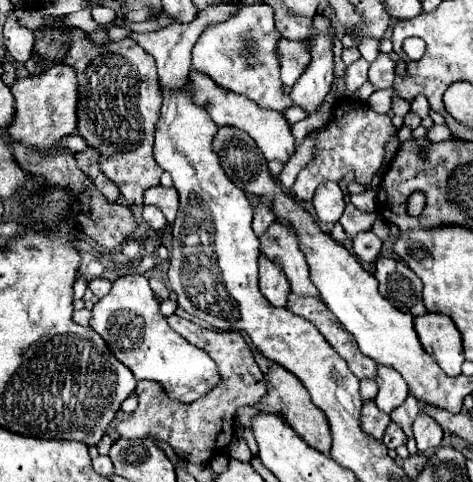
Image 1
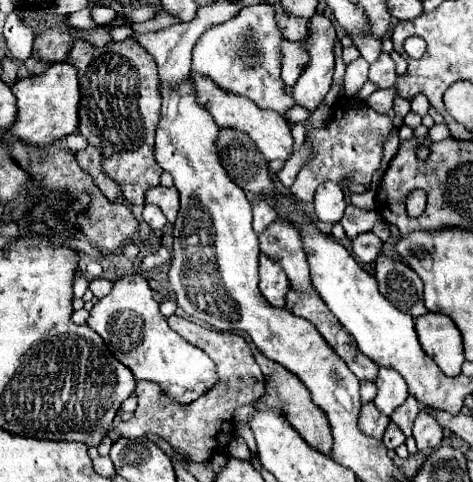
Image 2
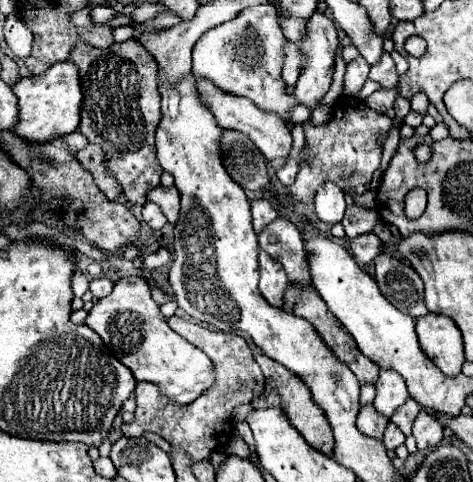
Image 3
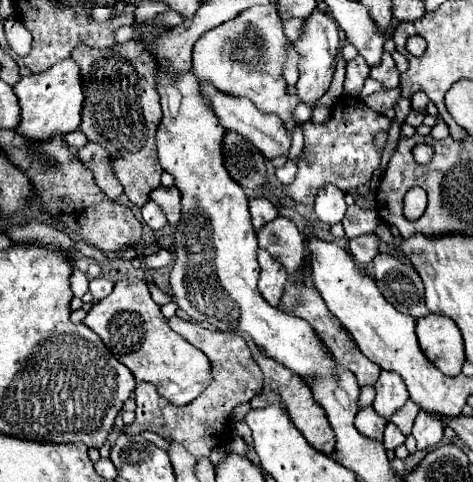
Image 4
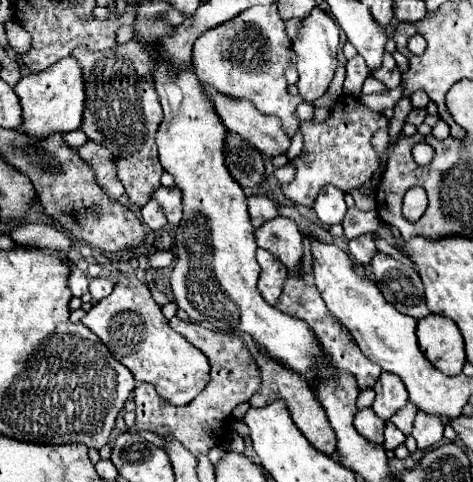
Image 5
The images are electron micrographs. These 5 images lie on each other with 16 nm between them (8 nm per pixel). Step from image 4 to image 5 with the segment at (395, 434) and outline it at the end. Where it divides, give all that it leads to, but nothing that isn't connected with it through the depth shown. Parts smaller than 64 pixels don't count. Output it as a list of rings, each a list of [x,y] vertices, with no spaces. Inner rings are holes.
[[[388,422],[386,428],[384,428],[384,448],[394,450],[396,446],[404,444],[404,440],[406,440],[406,436],[392,422]]]

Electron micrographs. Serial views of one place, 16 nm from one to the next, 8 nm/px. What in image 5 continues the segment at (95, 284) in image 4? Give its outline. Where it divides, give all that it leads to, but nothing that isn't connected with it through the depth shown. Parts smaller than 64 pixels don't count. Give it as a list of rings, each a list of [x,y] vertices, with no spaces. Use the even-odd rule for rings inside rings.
[[[92,278],[90,280],[90,294],[92,294],[92,298],[96,302],[106,298],[112,292],[112,288],[114,288],[114,284],[110,280],[106,280],[106,278]]]

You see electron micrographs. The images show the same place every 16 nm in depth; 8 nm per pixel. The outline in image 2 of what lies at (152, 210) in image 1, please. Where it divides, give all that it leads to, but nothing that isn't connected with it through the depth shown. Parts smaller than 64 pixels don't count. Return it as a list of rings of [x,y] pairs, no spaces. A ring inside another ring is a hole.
[[[144,206],[144,220],[152,230],[162,230],[166,226],[166,218],[158,206]]]

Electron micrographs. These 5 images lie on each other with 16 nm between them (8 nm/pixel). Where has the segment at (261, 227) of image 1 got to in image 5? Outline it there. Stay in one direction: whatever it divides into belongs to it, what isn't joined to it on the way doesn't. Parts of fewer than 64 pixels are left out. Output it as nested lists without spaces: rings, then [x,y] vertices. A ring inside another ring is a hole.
[[[250,196],[248,198],[248,212],[252,216],[254,228],[260,228],[264,222],[278,216],[278,206],[264,196]]]

